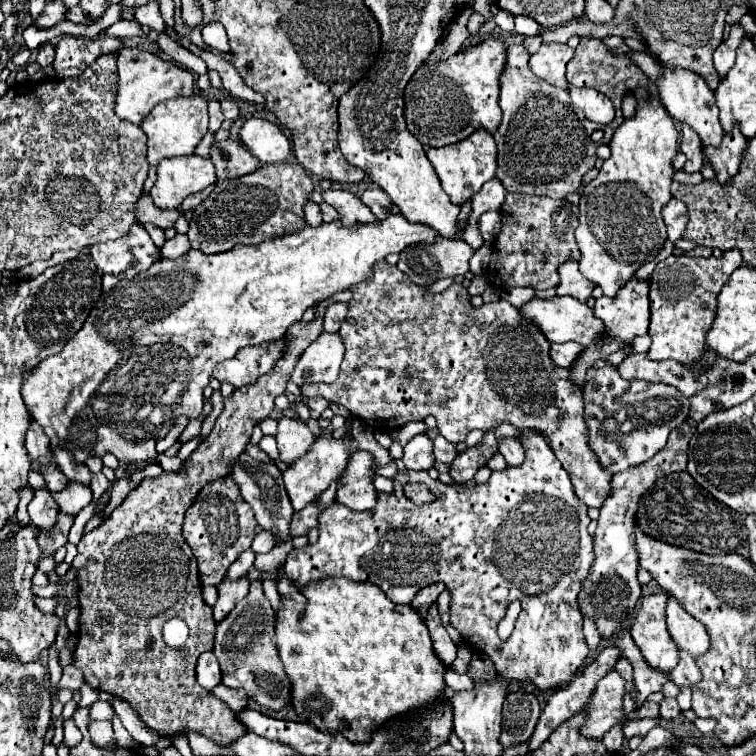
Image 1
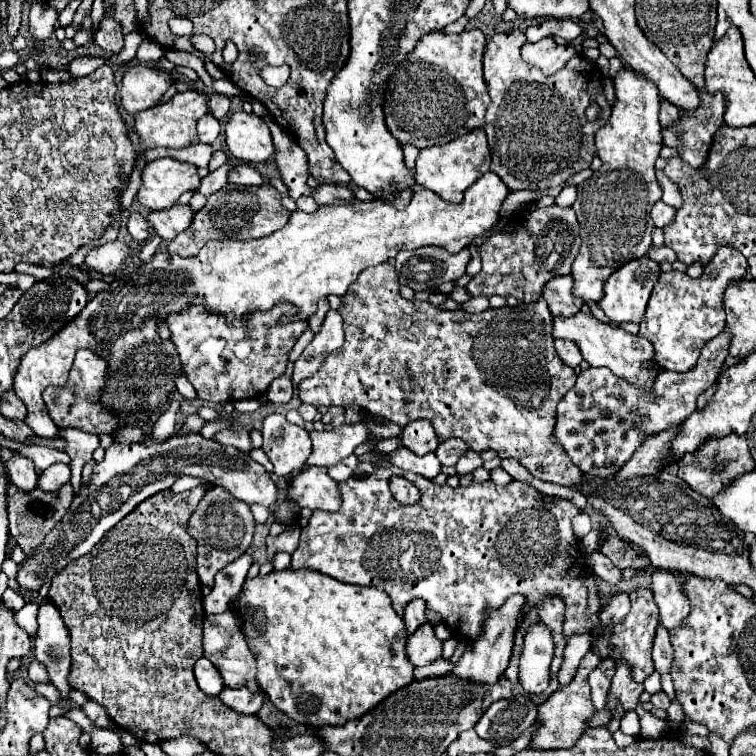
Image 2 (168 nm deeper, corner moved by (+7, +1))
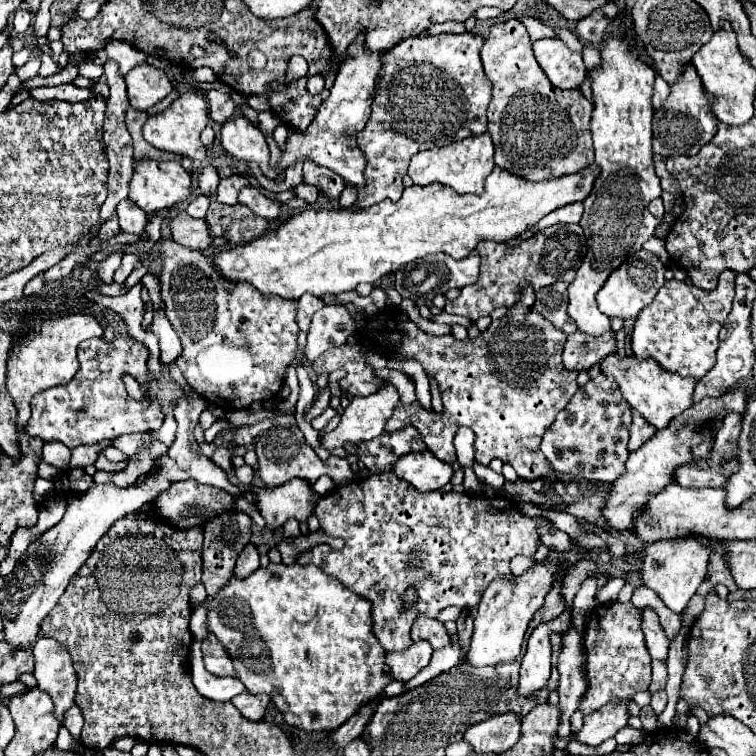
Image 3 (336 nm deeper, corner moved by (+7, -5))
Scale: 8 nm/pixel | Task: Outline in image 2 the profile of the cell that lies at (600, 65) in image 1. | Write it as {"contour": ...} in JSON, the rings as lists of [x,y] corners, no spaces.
{"contour":[[[508,31],[496,33],[486,45],[484,79],[492,105],[486,111],[484,131],[492,155],[490,169],[510,191],[564,187],[574,173],[590,167],[596,153],[594,135],[602,123],[600,119],[588,121],[584,109],[590,103],[598,103],[602,107],[602,117],[610,117],[612,105],[604,97],[602,73],[596,63],[584,55],[574,55],[556,77],[544,77],[536,67],[522,61],[520,47],[524,43],[524,33]]]}

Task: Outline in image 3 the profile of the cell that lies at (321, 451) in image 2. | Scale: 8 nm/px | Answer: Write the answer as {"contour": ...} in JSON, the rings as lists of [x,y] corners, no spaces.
{"contour":[[[384,381],[374,395],[368,395],[368,397],[352,397],[350,405],[342,413],[340,425],[334,431],[330,431],[328,435],[322,437],[324,449],[330,451],[334,447],[344,447],[344,443],[348,443],[348,441],[358,445],[360,441],[370,441],[370,439],[382,435],[384,433],[384,427],[386,427],[386,421],[392,417],[392,411],[396,409],[398,401],[400,401],[400,395],[398,395],[396,387],[390,381]]]}

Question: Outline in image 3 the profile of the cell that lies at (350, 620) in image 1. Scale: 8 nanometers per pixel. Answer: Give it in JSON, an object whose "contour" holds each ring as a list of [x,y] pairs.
{"contour":[[[270,563],[266,569],[258,569],[252,575],[244,577],[244,579],[236,579],[230,577],[230,581],[210,599],[208,603],[208,617],[206,617],[206,629],[208,633],[212,633],[226,649],[228,657],[234,663],[236,669],[236,677],[246,685],[246,689],[250,693],[266,693],[272,697],[276,709],[280,709],[284,713],[284,719],[288,725],[304,729],[304,731],[334,731],[338,729],[342,723],[346,723],[362,705],[366,705],[368,701],[374,701],[378,695],[382,695],[384,687],[392,681],[392,677],[388,677],[388,667],[384,667],[384,649],[380,647],[380,641],[374,639],[372,635],[372,617],[370,617],[370,603],[362,597],[358,597],[354,591],[346,589],[338,579],[320,573],[320,569],[312,567],[312,565],[300,565],[300,563],[292,563],[292,565],[284,565],[284,563]]]}

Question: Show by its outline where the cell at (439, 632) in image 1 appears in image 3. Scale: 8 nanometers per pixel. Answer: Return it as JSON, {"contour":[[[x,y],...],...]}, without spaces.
{"contour":[[[412,643],[404,651],[390,651],[386,655],[386,665],[396,681],[410,681],[422,667],[430,663],[432,647],[428,643]]]}

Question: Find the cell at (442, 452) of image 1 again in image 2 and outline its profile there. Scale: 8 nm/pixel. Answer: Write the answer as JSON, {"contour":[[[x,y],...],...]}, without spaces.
{"contour":[[[412,421],[404,427],[404,431],[400,433],[402,437],[402,445],[408,447],[410,451],[414,451],[416,455],[426,455],[426,453],[434,453],[438,447],[438,437],[430,425],[430,421]]]}

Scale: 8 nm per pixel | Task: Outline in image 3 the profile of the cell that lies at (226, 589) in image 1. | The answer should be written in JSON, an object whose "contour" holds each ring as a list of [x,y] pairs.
{"contour":[[[248,543],[240,557],[236,559],[236,569],[234,569],[234,575],[236,577],[244,577],[244,575],[250,575],[254,573],[256,569],[260,567],[260,555],[258,555],[258,547],[254,543]]]}

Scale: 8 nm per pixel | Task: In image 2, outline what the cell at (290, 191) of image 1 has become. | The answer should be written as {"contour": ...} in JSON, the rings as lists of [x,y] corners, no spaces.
{"contour":[[[228,183],[224,189],[212,193],[206,199],[206,205],[194,213],[192,225],[170,241],[168,251],[180,257],[192,257],[208,241],[220,241],[226,237],[236,237],[240,241],[260,239],[280,229],[284,223],[288,223],[288,219],[290,211],[282,207],[282,195],[270,183],[264,183],[260,187],[234,187]]]}

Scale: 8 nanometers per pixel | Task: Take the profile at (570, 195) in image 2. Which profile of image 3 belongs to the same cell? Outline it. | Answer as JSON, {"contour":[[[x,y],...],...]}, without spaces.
{"contour":[[[574,203],[572,207],[562,207],[562,209],[556,209],[552,213],[548,213],[544,219],[540,219],[538,223],[533,227],[534,234],[550,225],[556,225],[556,223],[578,223],[582,219],[582,211],[584,211],[584,205],[582,203]]]}

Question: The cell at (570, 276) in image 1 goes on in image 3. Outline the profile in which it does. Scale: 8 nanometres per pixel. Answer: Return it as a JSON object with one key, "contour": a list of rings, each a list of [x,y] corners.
{"contour":[[[556,281],[554,285],[536,291],[534,309],[536,309],[544,319],[548,319],[556,329],[560,329],[560,331],[564,331],[566,335],[570,335],[570,333],[576,331],[576,327],[572,327],[572,321],[570,321],[568,315],[566,315],[566,305],[568,305],[566,289],[568,289],[568,283]]]}

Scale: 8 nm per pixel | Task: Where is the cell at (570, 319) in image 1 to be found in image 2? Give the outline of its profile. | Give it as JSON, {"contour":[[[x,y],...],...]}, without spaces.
{"contour":[[[578,311],[572,317],[564,317],[564,315],[556,315],[554,317],[554,329],[552,329],[552,337],[554,339],[566,339],[566,341],[574,341],[584,359],[592,365],[592,367],[608,367],[612,369],[612,373],[616,373],[618,377],[624,377],[630,383],[636,383],[640,387],[650,387],[654,377],[658,375],[658,365],[654,365],[654,357],[652,357],[652,343],[640,335],[632,335],[616,325],[610,323],[602,323],[600,319],[596,319],[592,313],[586,315],[582,311]]]}

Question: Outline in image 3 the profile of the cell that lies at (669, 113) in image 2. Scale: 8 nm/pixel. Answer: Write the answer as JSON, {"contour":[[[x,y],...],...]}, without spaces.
{"contour":[[[656,77],[654,80],[654,92],[652,95],[652,105],[654,110],[660,109],[660,103],[662,103],[662,101],[668,97],[668,91],[670,91],[668,83],[666,83],[664,79]]]}

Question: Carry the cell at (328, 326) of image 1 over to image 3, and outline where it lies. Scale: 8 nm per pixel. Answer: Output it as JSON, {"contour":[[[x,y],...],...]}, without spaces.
{"contour":[[[302,295],[298,299],[298,315],[296,315],[296,321],[298,321],[298,327],[302,331],[308,331],[308,325],[310,325],[310,319],[312,315],[324,307],[322,299],[320,297],[314,297],[314,295]]]}

